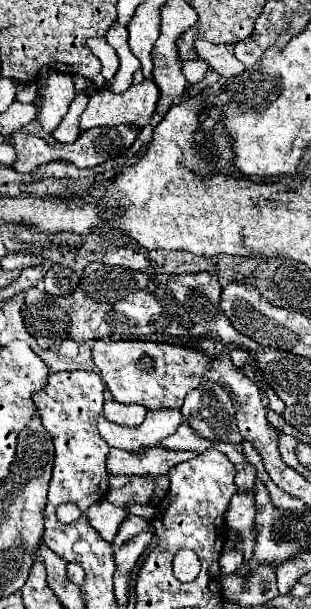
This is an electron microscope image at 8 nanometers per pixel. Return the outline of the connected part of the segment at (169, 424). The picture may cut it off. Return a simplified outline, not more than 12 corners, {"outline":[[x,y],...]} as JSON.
{"outline":[[177,409],[148,412],[136,436],[116,436],[114,446],[140,452],[158,446],[182,422]]}

